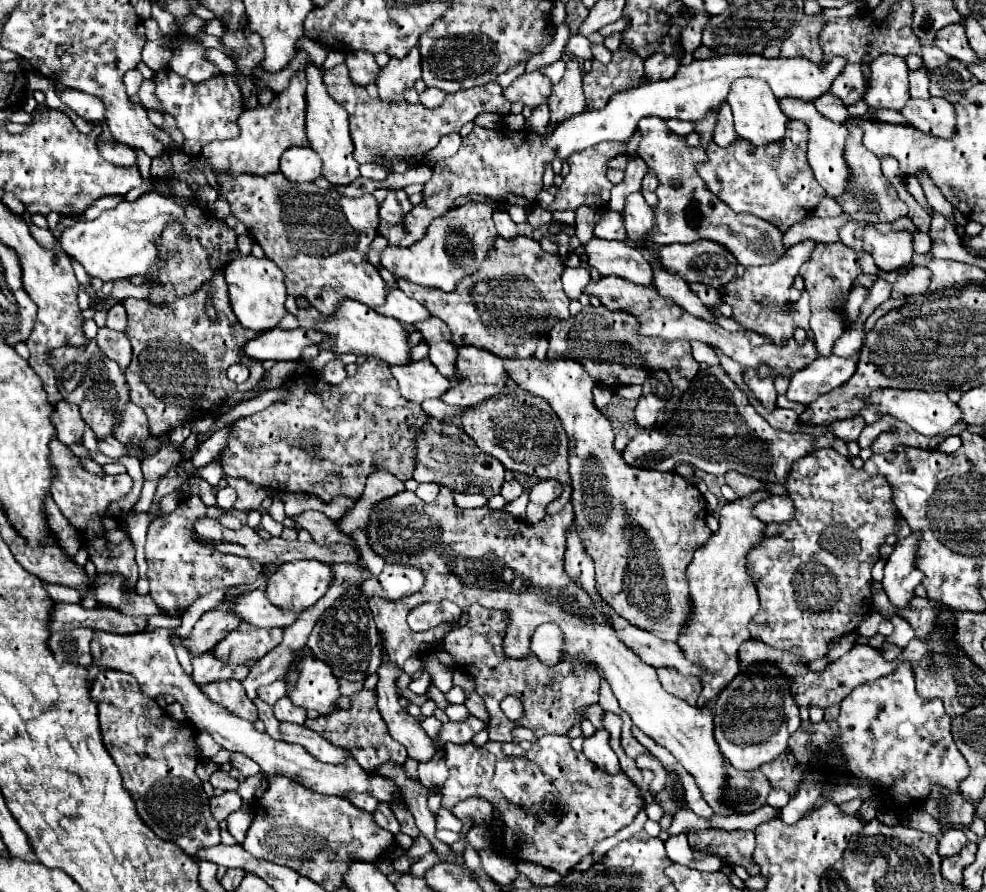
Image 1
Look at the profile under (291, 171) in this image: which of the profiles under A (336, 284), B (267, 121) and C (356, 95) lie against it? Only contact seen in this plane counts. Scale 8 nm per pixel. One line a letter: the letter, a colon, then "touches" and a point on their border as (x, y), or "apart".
A: touches (285, 177)
B: touches (287, 149)
C: apart

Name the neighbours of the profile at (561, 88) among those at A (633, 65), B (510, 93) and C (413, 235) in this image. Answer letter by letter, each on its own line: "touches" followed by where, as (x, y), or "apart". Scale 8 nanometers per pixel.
A: touches (583, 92)
B: touches (550, 93)
C: touches (568, 117)

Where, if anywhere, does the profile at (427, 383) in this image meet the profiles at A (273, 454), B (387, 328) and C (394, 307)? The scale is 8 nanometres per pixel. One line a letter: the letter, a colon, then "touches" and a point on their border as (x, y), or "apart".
A: touches (398, 388)
B: touches (400, 365)
C: apart

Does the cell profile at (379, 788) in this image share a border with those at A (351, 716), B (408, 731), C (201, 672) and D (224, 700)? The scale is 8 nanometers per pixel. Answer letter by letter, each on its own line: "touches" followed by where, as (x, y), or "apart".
A: touches (362, 767)
B: apart
C: touches (194, 682)
D: touches (224, 708)

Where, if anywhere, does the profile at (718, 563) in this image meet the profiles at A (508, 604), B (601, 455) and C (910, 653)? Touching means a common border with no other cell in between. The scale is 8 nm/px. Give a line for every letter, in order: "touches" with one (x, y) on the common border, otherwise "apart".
A: touches (701, 707)
B: touches (688, 587)
C: touches (738, 654)

